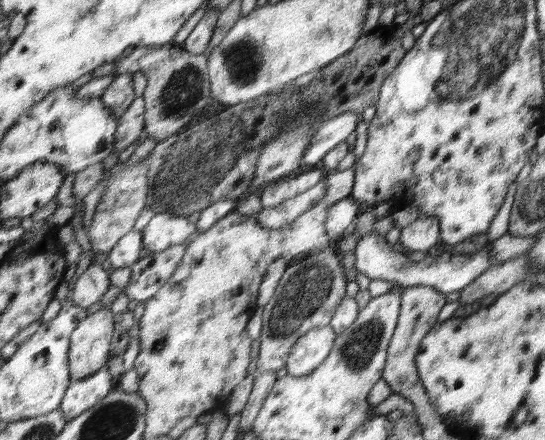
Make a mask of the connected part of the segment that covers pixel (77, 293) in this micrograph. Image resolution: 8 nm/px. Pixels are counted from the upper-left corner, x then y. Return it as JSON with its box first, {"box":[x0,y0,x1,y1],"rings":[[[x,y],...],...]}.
{"box":[72,262,112,309],"rings":[[[94,262],[78,279],[72,299],[77,305],[89,309],[106,297],[111,284],[112,274],[108,271],[108,265]]]}

